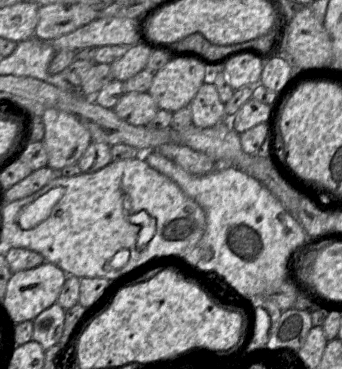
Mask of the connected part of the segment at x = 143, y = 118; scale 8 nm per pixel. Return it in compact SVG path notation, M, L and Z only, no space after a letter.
M124 93L113 108L124 121L135 126L146 126L159 110L155 100L148 93Z

